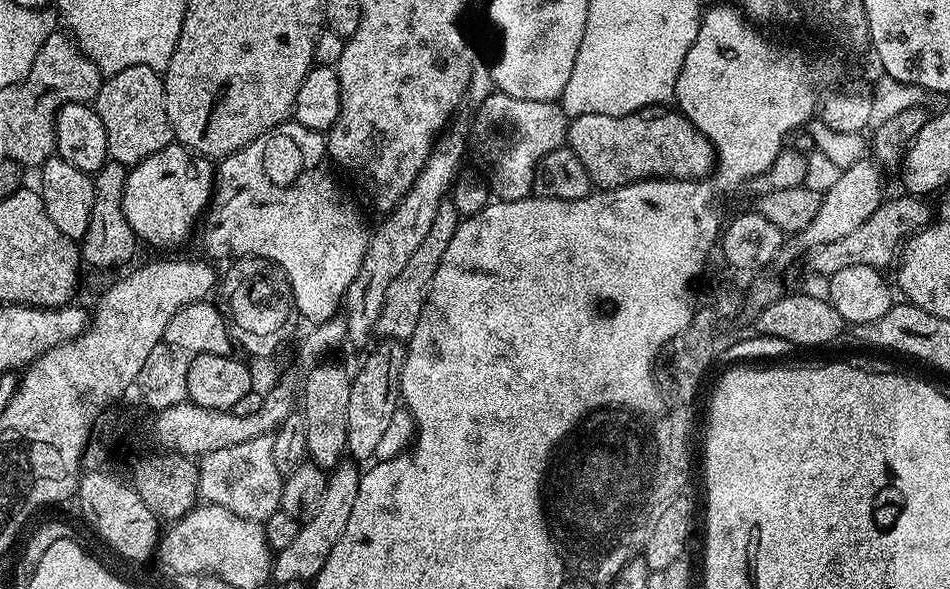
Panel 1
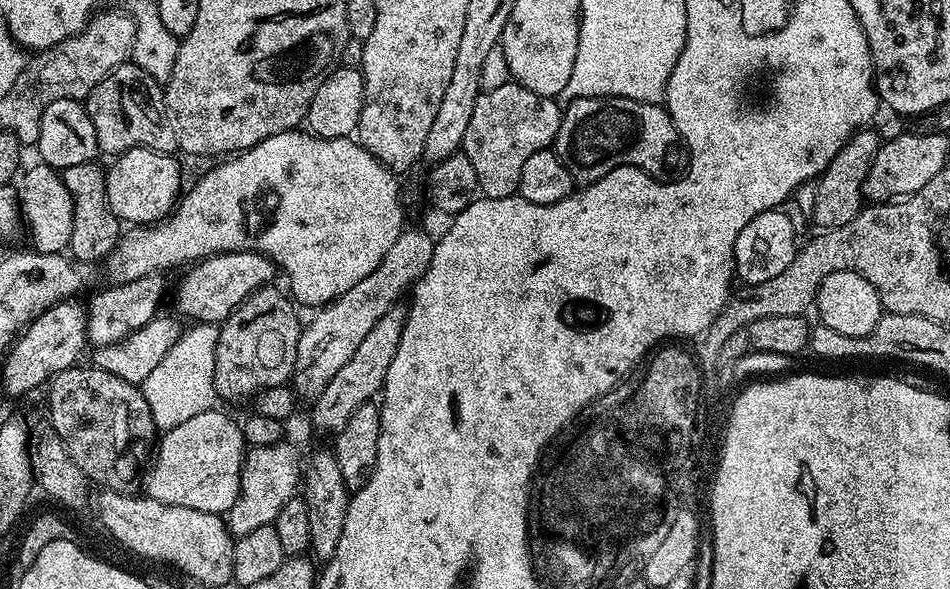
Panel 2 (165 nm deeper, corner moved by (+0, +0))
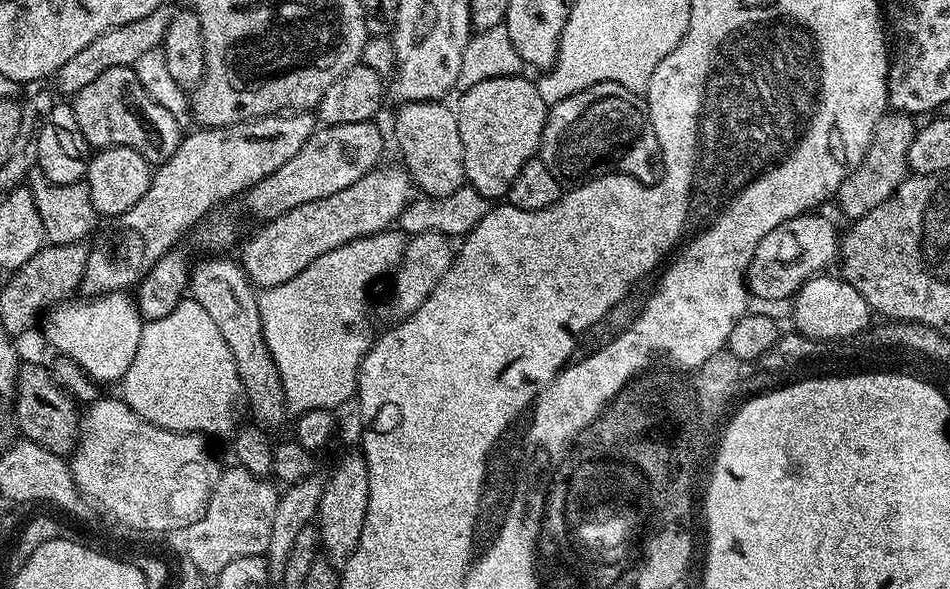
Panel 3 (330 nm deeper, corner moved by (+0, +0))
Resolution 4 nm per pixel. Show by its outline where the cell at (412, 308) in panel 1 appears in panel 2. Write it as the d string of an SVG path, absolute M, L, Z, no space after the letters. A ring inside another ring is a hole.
M400 302L390 310L386 310L386 314L378 320L374 330L370 330L366 338L362 338L362 343L358 345L358 350L354 350L350 362L346 362L346 366L342 366L342 370L338 370L338 374L330 378L326 390L322 390L320 397L311 405L312 424L318 431L329 434L342 431L346 422L350 422L354 410L358 410L358 406L375 401L384 391L386 370L390 370L390 362L394 362L398 342L402 342L404 319L407 316L407 307Z

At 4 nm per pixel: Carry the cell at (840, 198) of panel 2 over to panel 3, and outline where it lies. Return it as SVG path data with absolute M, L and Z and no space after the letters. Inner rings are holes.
M892 110L878 122L868 152L858 167L848 173L848 177L842 182L834 197L835 203L840 203L841 210L849 216L849 221L858 221L866 214L870 214L874 206L882 206L886 198L896 193L900 183L908 179L910 175L908 155L918 131L918 124L912 120L915 119L909 113Z

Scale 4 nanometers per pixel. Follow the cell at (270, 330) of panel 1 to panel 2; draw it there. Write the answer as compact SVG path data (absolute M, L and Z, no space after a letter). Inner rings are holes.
M276 286L254 290L240 305L219 325L218 346L214 354L214 386L216 395L223 400L244 400L255 398L268 388L279 384L288 384L293 379L292 371L298 358L298 342L302 331L302 319L296 311L297 305Z

